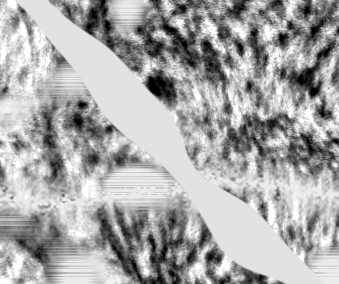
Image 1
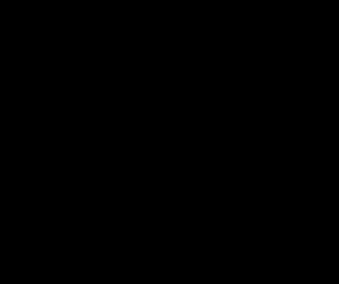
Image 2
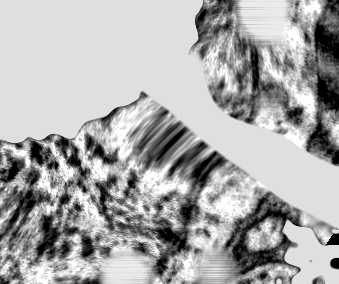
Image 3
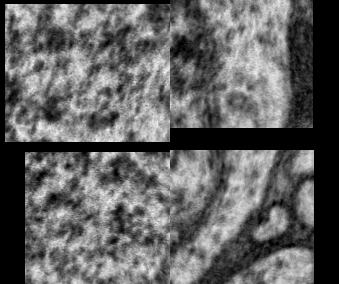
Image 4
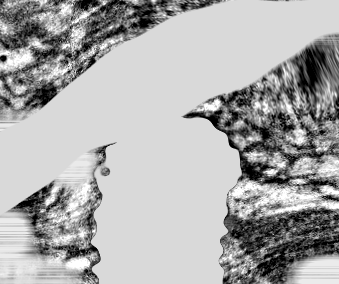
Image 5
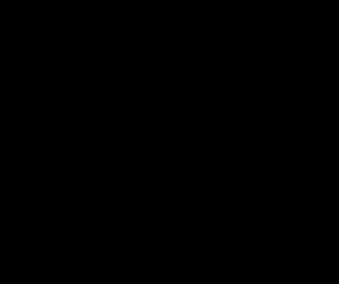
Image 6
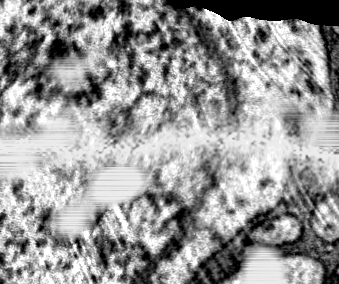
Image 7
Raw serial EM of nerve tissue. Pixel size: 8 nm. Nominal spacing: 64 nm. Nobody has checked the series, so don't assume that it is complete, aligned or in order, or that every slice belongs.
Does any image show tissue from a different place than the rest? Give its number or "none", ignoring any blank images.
5

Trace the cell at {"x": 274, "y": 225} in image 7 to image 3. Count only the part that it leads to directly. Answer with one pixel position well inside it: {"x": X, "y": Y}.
{"x": 268, "y": 233}

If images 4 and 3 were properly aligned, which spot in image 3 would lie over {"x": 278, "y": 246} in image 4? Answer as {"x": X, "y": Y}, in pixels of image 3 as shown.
{"x": 263, "y": 259}

